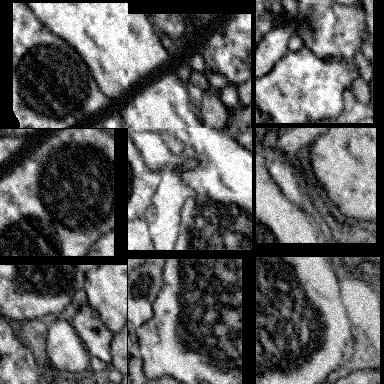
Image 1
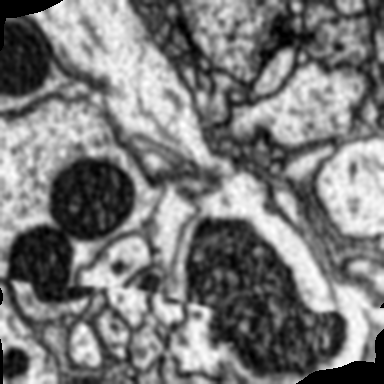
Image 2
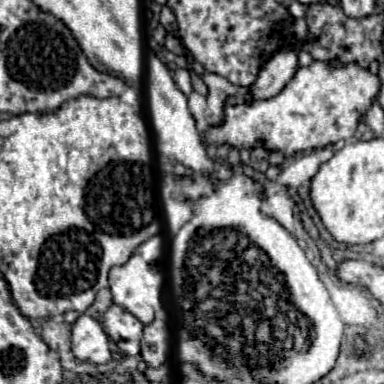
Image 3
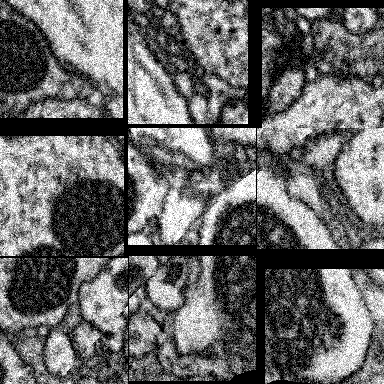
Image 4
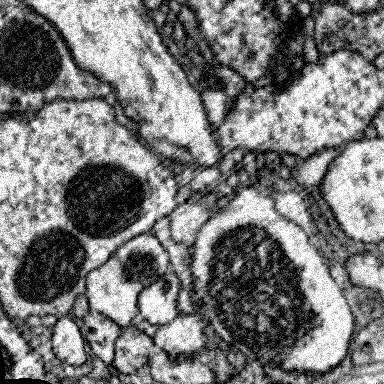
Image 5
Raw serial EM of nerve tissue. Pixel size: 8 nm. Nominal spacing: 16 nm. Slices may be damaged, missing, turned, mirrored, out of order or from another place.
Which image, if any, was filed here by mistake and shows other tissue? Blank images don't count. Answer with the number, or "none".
none

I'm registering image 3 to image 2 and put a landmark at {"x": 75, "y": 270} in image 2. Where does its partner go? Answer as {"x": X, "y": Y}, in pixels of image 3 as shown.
{"x": 108, "y": 268}

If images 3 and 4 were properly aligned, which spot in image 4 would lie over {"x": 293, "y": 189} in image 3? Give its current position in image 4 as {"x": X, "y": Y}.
{"x": 319, "y": 169}

